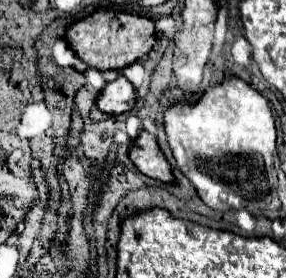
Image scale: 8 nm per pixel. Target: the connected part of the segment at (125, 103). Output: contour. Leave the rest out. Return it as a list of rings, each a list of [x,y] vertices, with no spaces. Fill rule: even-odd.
[[[118,77],[116,81],[112,81],[104,87],[96,105],[100,111],[104,111],[108,115],[120,115],[120,113],[132,111],[136,101],[138,101],[138,95],[136,95],[136,89],[132,87],[132,83],[126,77]]]

